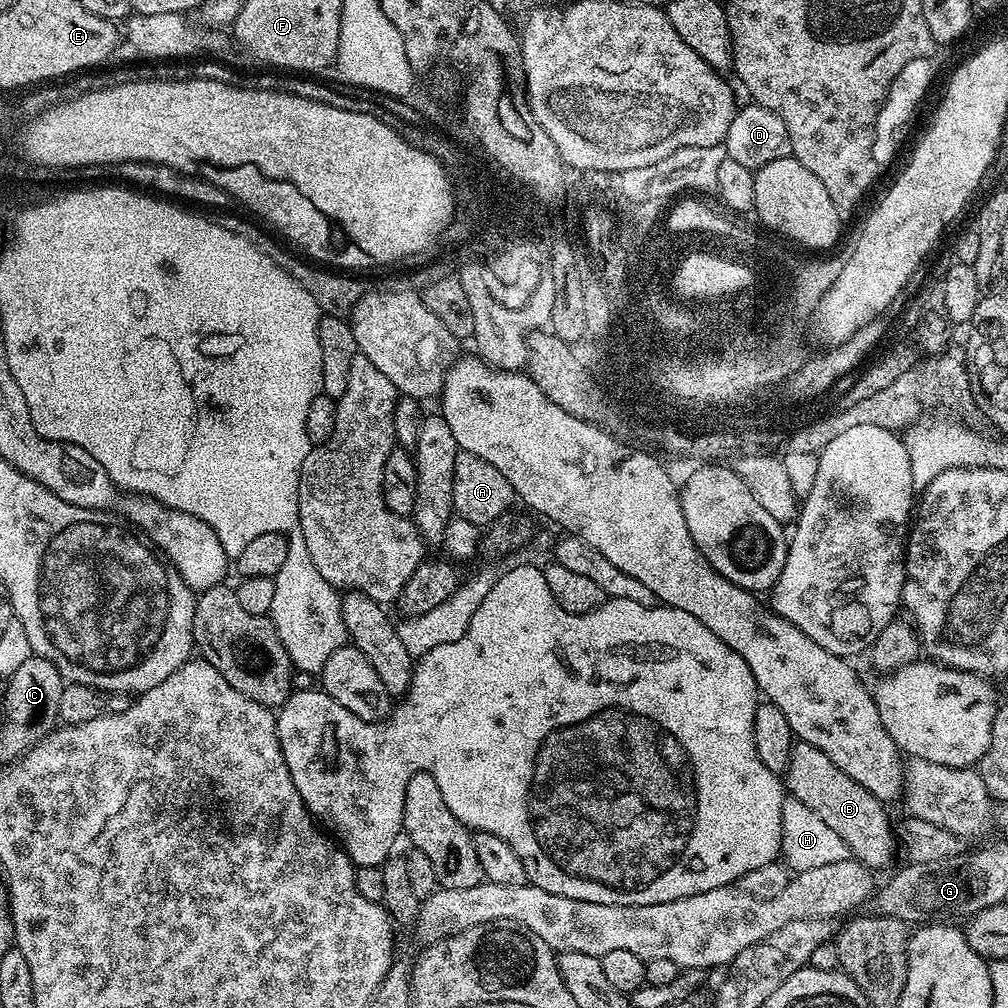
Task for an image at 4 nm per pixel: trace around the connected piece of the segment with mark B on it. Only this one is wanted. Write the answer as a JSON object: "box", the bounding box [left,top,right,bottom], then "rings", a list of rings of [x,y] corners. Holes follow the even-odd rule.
{"box":[786,742,898,870],"rings":[[[803,742],[792,745],[790,766],[786,773],[787,791],[805,806],[810,806],[823,822],[846,842],[851,855],[873,870],[893,867],[892,859],[898,856],[898,836],[892,832],[885,805],[866,786],[858,786],[850,774],[842,774],[822,750]],[[788,779],[788,780],[787,780]],[[892,864],[892,865],[891,865]]]}

